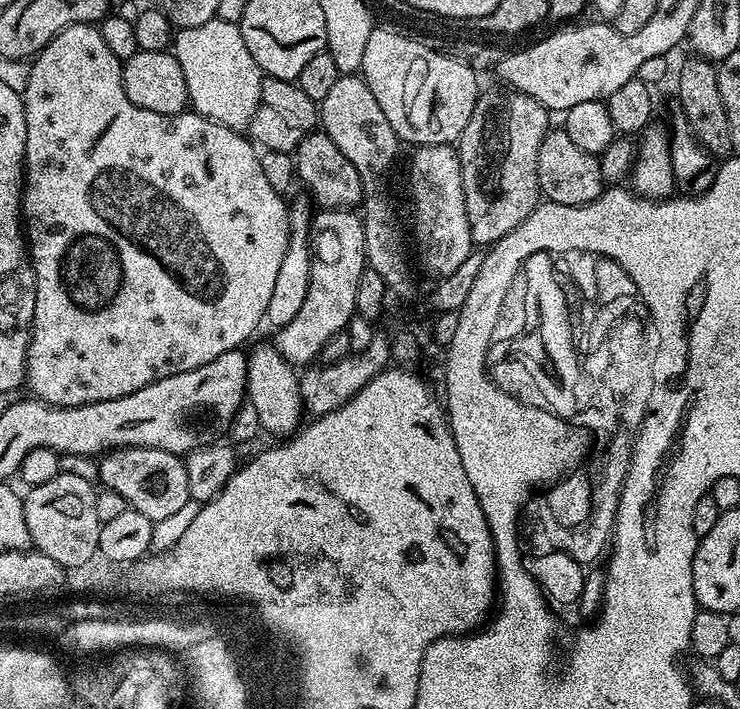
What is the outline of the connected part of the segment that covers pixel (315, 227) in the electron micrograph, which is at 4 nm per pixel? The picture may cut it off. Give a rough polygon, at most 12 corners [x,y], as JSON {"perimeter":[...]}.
{"perimeter":[[346,208],[312,217],[310,290],[275,333],[311,365],[357,315],[366,224]]}

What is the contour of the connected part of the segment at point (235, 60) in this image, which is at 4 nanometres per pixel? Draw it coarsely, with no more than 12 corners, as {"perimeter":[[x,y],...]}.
{"perimeter":[[239,24],[179,29],[188,103],[249,127],[266,80]]}

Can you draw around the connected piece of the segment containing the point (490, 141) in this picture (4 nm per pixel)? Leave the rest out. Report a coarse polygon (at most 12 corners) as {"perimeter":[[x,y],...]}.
{"perimeter":[[485,91],[458,141],[472,243],[541,203],[550,113]]}

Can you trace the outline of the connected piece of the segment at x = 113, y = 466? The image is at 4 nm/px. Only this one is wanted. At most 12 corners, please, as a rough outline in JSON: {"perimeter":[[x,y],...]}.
{"perimeter":[[114,448],[104,488],[158,521],[191,499],[177,453]]}

